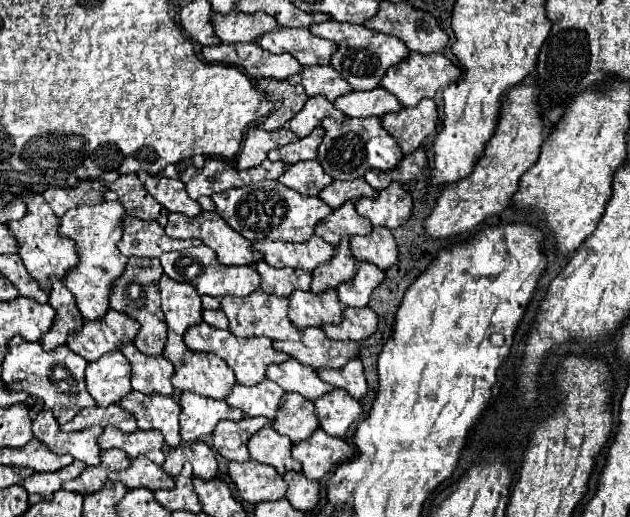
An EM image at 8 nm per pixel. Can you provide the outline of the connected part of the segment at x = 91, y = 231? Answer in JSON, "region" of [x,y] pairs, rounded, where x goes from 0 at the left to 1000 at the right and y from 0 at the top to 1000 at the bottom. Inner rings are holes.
{"region":[[[160,393],[148,400],[122,400],[106,408],[94,424],[94,455],[110,458],[122,474],[125,509],[100,536],[103,555],[116,567],[122,582],[122,598],[135,617],[160,617],[173,598],[173,559],[179,544],[192,532],[202,513],[202,497],[195,497],[186,482],[186,466],[192,462],[192,393]]]}

